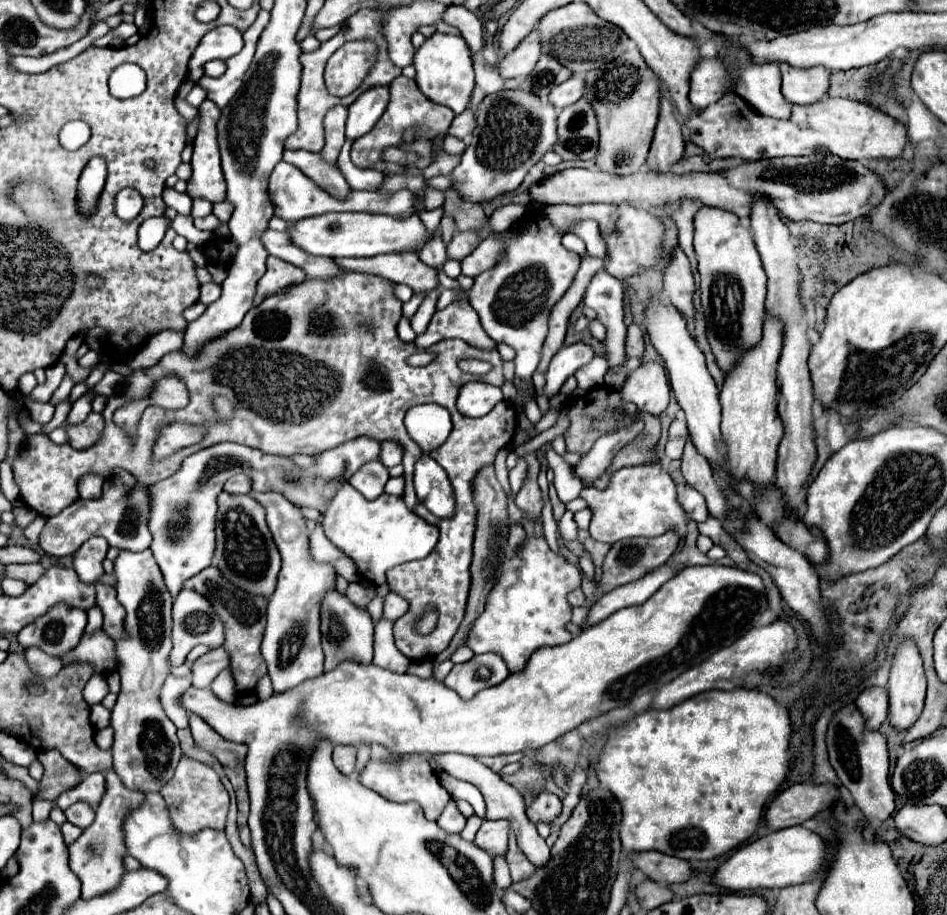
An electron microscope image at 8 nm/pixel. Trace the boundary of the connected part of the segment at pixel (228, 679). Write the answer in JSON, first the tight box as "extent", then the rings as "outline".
{"extent":[210,667,237,703],"outline":[[[227,667],[222,671],[210,685],[212,692],[223,699],[225,703],[235,703],[237,701],[237,691],[235,691],[235,681],[231,675],[231,669]]]}

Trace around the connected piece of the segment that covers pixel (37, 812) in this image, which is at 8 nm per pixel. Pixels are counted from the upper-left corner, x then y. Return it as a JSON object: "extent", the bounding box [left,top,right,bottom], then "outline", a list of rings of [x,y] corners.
{"extent":[33,799,53,821],"outline":[[[33,799],[33,821],[48,819],[53,804],[45,799]]]}

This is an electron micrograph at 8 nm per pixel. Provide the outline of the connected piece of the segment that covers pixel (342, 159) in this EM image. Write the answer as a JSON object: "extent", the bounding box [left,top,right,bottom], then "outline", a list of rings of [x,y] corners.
{"extent":[337,141,383,191],"outline":[[[347,141],[339,153],[339,159],[337,159],[337,167],[341,169],[345,181],[349,183],[349,187],[353,191],[361,191],[361,189],[367,189],[367,191],[375,191],[383,179],[381,179],[381,173],[379,171],[365,171],[365,169],[359,169],[351,163],[349,159],[349,149],[351,149],[351,141]]]}

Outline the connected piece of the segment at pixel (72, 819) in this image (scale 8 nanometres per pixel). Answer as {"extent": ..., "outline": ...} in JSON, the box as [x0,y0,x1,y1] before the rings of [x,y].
{"extent":[65,801,95,829],"outline":[[[77,801],[77,803],[73,803],[71,807],[65,809],[65,815],[67,815],[69,823],[85,829],[95,819],[95,807],[85,803],[85,801]]]}

